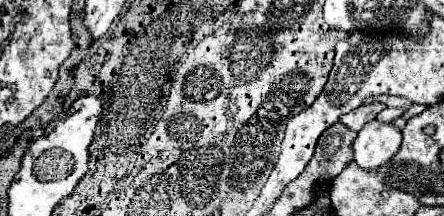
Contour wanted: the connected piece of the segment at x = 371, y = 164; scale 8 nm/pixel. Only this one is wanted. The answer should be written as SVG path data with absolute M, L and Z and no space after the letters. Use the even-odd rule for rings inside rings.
M367 122L351 144L353 160L363 170L375 170L391 160L401 144L401 132L393 124Z

